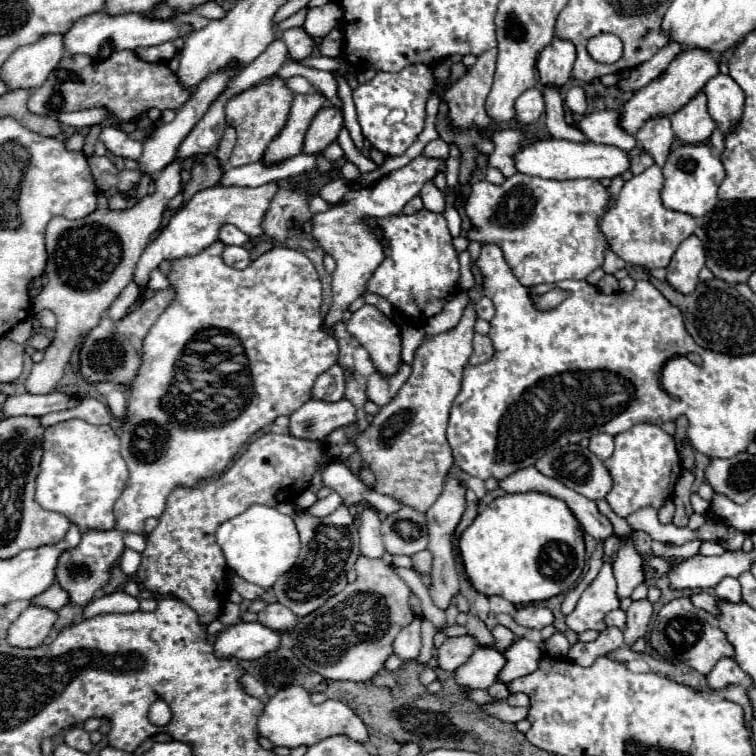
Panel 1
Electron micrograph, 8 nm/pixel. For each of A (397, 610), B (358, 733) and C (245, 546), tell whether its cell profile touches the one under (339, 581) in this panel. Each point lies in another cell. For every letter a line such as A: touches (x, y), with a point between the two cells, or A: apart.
A: touches (323, 604)
B: apart
C: touches (298, 553)

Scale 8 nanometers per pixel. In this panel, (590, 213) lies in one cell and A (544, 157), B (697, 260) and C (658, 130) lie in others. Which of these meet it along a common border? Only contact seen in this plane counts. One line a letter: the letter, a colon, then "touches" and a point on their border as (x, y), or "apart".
A: touches (558, 179)
B: apart
C: apart

